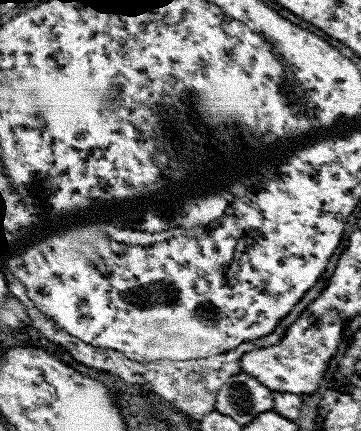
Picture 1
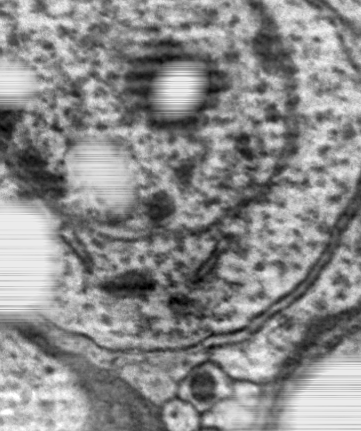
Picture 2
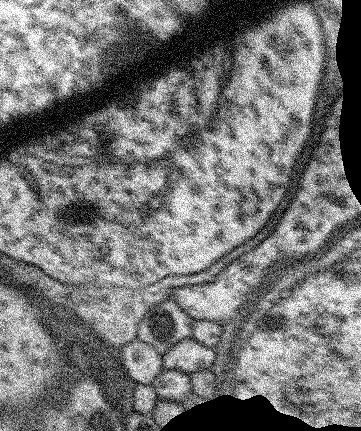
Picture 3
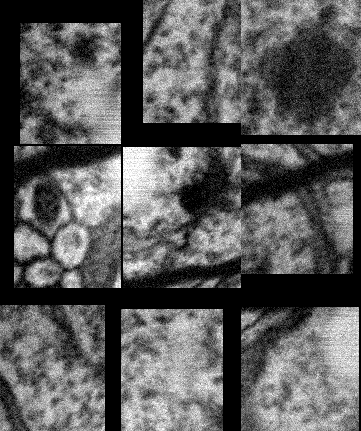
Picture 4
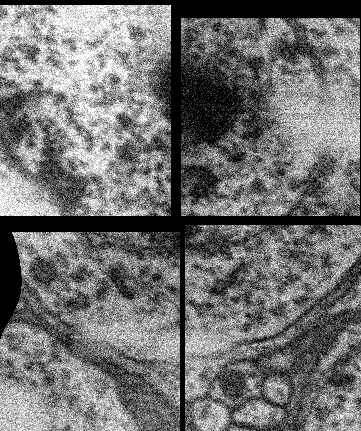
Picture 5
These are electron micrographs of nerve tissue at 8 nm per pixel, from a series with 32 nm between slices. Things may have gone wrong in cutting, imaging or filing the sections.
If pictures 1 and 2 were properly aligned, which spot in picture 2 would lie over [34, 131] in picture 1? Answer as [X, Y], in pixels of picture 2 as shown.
[5, 56]

